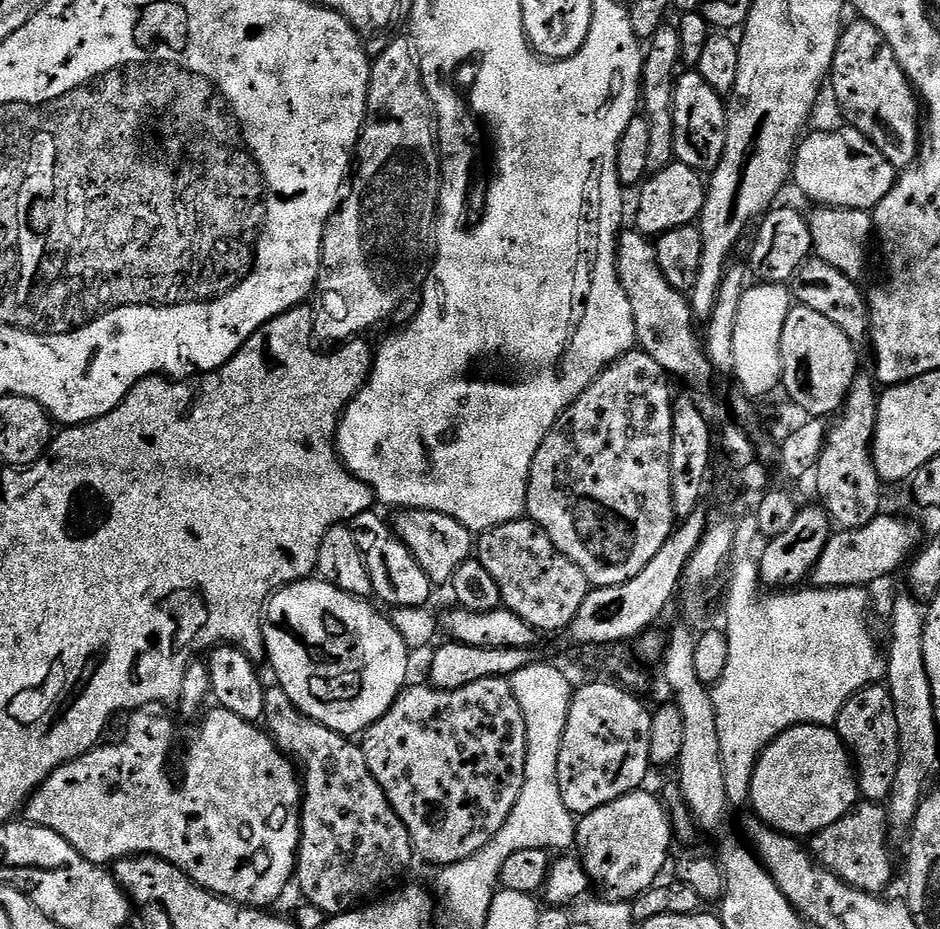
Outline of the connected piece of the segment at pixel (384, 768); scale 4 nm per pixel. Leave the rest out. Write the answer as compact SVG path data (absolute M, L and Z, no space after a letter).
M486 678L482 682L470 682L453 692L443 694L432 694L428 700L428 708L420 708L420 700L416 696L411 696L411 691L401 692L399 698L392 703L390 710L386 710L384 717L377 724L371 724L367 732L362 736L362 747L366 754L366 766L370 766L370 774L382 786L390 806L402 818L406 830L412 839L412 850L417 857L429 860L435 866L446 864L457 864L466 858L470 858L482 846L489 844L502 830L506 818L510 818L510 810L518 802L518 794L522 794L522 782L526 774L526 718L522 718L522 706L518 706L518 698L514 698L511 683L504 678Z

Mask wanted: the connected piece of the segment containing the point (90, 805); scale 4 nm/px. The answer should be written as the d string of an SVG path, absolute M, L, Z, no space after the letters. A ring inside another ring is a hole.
M212 706L196 737L188 744L184 777L176 788L168 777L168 755L176 740L176 728L170 717L151 716L144 711L133 711L127 717L128 725L121 740L113 744L101 743L86 755L51 772L28 797L22 809L23 819L34 826L54 830L54 834L62 834L62 838L91 864L112 866L127 856L157 856L178 866L178 870L185 872L198 887L215 896L261 910L272 906L268 904L283 894L284 883L293 879L296 853L300 850L302 780L297 765L283 753L276 753L271 736L259 723ZM254 770L270 770L268 780L274 780L274 786L268 784L268 790L274 790L274 794L278 792L276 800L284 802L284 808L254 808L254 816L228 816L228 794L232 794L232 790L244 790L244 786L254 786ZM231 872L232 889L228 892L224 876Z

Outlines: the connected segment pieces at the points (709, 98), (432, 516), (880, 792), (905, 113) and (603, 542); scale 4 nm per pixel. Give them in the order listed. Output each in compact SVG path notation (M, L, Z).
M681 71L674 84L672 117L675 159L698 173L711 174L718 166L718 162L722 162L722 150L726 150L728 110L725 97L716 92L714 86L709 86L700 72Z
M405 508L395 514L397 516L390 520L390 527L404 543L406 550L414 554L414 562L418 562L418 566L426 570L426 578L430 578L433 586L451 585L458 566L473 559L474 533L462 526L462 522L425 508Z
M883 683L869 684L867 688L855 692L846 702L846 706L842 706L834 727L854 761L859 795L868 802L887 801L888 796L892 793L894 777L898 775L898 758L900 757L898 718L894 718L894 702L890 698L887 687Z
M856 18L841 31L838 50L834 54L830 73L830 88L836 95L836 104L844 111L849 125L857 128L880 153L898 170L911 168L920 155L922 139L922 105L912 83L906 78L902 66L898 66L898 58L894 58L894 50L882 34L870 22Z
M642 350L627 352L624 356L618 357L614 363L609 364L601 376L594 378L592 385L556 419L550 434L546 434L542 446L538 446L538 454L534 454L534 462L530 466L528 475L527 519L534 521L542 530L546 530L546 534L550 534L550 542L554 542L554 546L558 546L558 550L566 554L566 558L570 558L570 562L574 562L574 566L578 566L582 574L586 574L592 588L618 586L634 578L634 574L638 574L638 570L642 570L646 562L650 562L650 558L654 558L654 554L662 550L666 538L670 538L673 534L676 511L672 506L670 494L670 438L674 392L668 389L668 383L670 383L668 373L662 370L662 366L658 366L658 362L654 362L650 354Z

